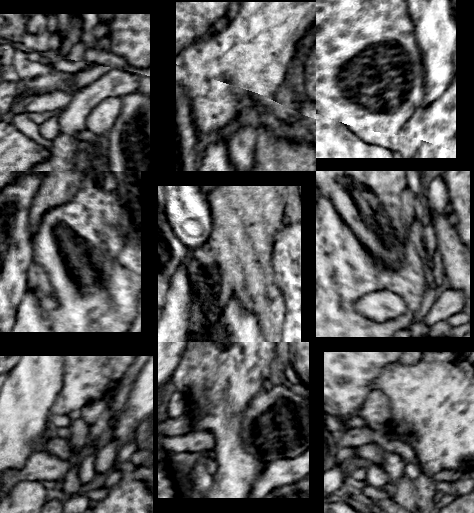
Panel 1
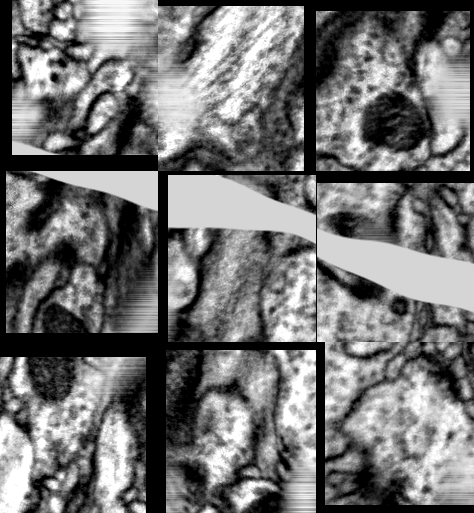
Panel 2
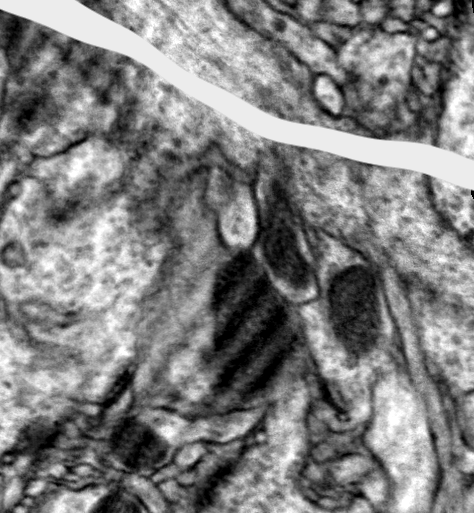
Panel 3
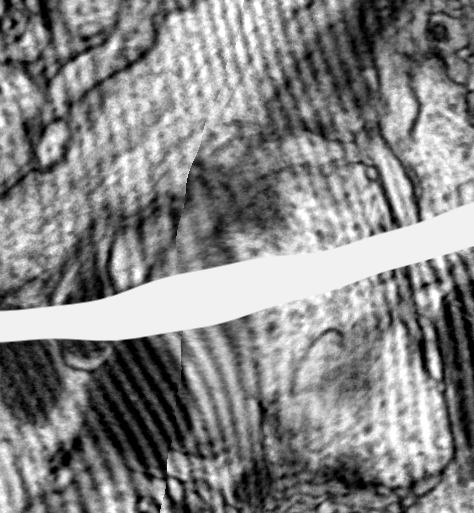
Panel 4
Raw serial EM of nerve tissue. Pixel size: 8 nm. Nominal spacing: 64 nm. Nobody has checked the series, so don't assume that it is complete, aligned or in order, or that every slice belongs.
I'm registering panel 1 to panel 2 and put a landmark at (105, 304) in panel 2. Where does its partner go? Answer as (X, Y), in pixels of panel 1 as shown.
(117, 226)

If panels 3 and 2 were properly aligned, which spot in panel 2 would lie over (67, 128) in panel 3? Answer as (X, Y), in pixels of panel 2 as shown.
(357, 147)

